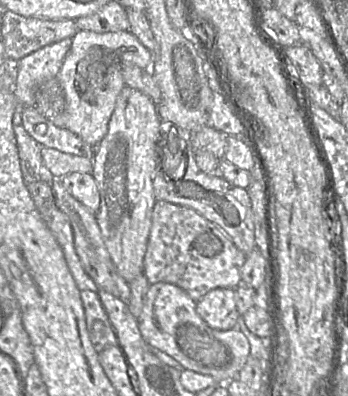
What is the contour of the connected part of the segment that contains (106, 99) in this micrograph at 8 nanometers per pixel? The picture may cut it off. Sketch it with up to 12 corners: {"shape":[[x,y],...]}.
{"shape":[[78,31],[57,76],[64,128],[96,148],[123,67],[153,53],[130,31]]}

